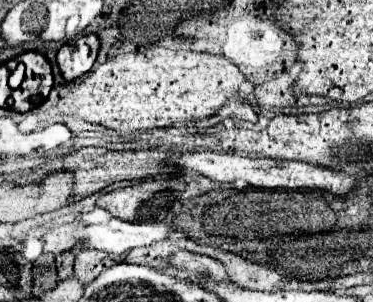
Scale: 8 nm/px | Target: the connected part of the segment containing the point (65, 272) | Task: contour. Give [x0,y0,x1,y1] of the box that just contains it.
[57,251,75,281]

